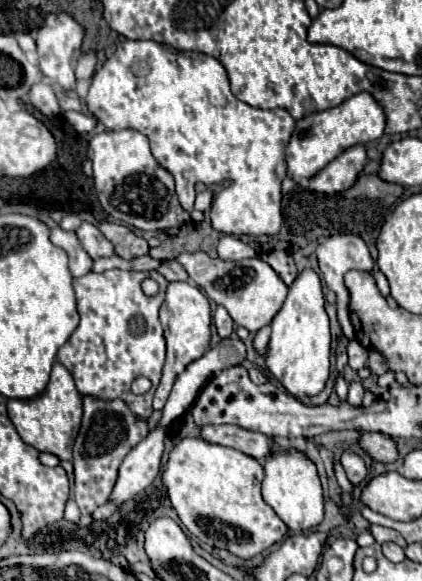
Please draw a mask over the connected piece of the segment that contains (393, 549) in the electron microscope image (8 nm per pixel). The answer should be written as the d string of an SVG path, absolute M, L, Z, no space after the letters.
M383 543L383 555L393 563L399 563L405 559L405 553L397 543Z

